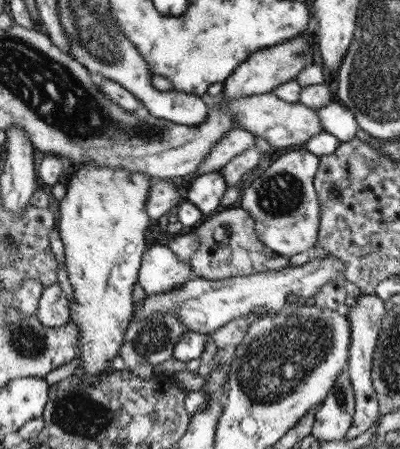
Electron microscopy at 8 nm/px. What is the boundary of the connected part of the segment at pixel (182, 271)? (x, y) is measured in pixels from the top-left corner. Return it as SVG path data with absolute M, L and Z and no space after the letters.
M155 245L144 252L137 281L146 297L154 297L182 286L190 273L189 262L178 261L167 246Z

